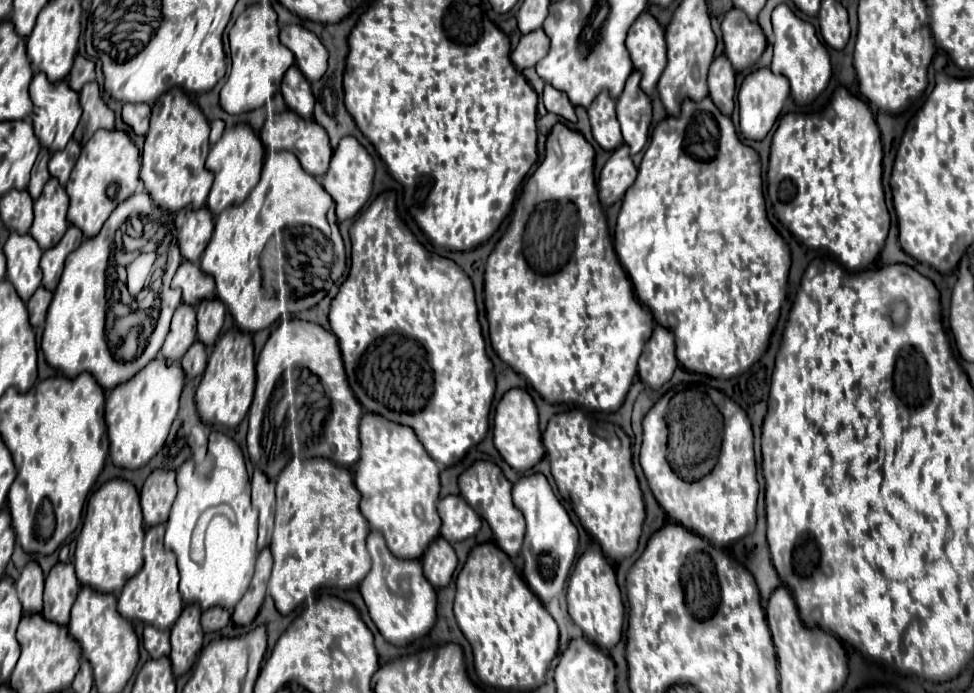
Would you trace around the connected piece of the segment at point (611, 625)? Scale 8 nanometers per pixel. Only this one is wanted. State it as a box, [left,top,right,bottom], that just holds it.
[567,543,625,651]

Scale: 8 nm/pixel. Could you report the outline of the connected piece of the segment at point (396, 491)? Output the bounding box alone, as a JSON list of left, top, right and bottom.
[353,413,441,559]

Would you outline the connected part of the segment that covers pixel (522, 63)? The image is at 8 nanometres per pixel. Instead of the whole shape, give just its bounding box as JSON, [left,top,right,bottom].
[511,29,547,71]

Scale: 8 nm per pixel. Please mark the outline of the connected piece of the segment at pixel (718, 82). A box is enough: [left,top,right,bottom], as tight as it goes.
[709,55,735,115]

